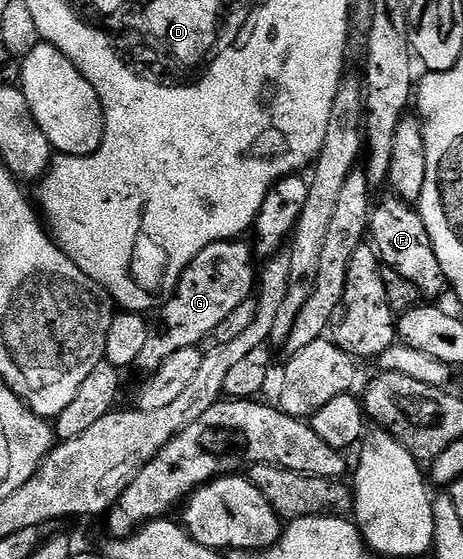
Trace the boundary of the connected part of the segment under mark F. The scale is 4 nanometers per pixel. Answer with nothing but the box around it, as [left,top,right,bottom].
[369,193,445,301]

